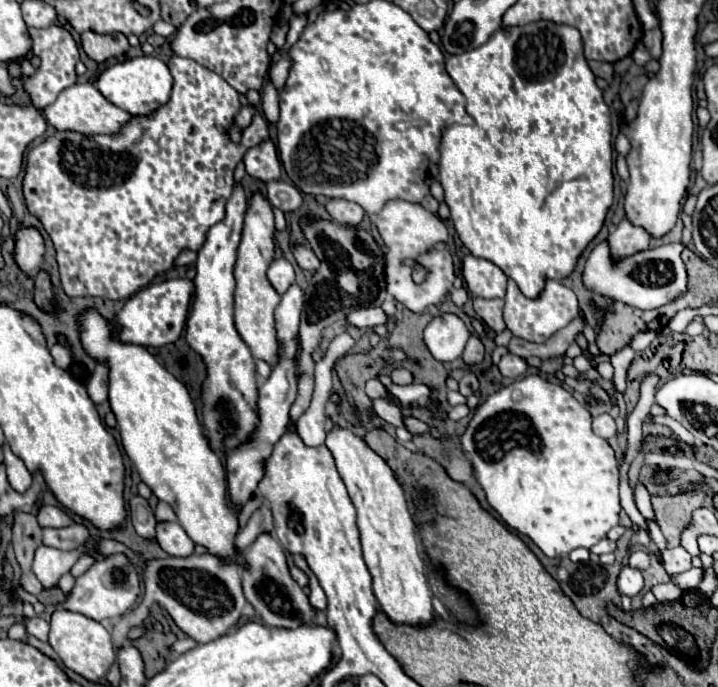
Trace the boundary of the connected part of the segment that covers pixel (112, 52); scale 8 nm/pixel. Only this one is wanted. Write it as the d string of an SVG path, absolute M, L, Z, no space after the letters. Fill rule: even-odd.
M86 31L82 35L82 47L86 55L98 63L104 63L106 59L122 57L128 51L128 39L120 33L116 35L100 35L96 31Z

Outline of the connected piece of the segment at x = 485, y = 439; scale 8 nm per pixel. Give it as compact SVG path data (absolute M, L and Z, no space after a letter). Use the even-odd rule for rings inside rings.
M526 375L490 395L474 411L462 435L462 445L472 459L488 503L512 529L528 535L548 557L564 557L576 547L590 549L618 525L618 513L622 509L618 499L618 461L606 439L592 433L590 423L590 413L570 391L540 375ZM514 391L520 393L518 401L512 399Z

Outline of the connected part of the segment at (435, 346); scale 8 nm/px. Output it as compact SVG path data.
M454 313L436 315L424 329L424 343L438 361L454 361L462 355L470 337L466 323Z

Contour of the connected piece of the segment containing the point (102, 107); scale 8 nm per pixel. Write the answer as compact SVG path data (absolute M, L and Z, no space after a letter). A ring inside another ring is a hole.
M74 83L72 87L60 91L54 103L44 107L44 117L54 129L60 131L78 131L84 135L98 135L98 133L112 135L118 133L120 127L130 119L130 113L104 99L92 83Z

